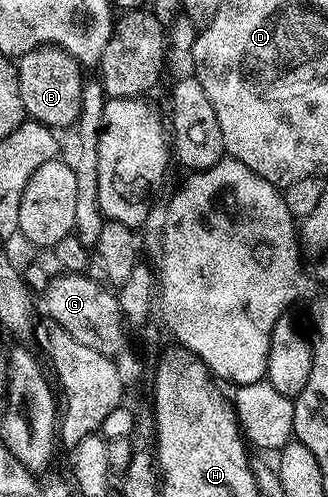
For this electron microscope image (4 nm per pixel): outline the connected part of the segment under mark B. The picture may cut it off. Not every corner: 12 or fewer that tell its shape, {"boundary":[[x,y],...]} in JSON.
{"boundary":[[59,45],[18,59],[22,107],[53,131],[80,118],[82,66]]}

